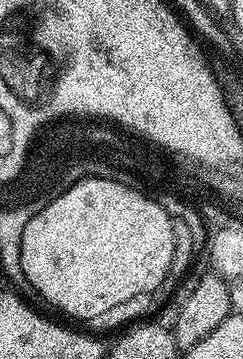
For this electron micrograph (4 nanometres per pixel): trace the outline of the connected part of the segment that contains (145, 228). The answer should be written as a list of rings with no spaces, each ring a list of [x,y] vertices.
[[[93,176],[93,184],[71,185],[35,214],[29,232],[25,232],[25,272],[29,272],[29,280],[53,304],[61,304],[65,312],[77,312],[77,319],[103,314],[111,306],[135,298],[135,294],[155,290],[171,266],[169,252],[173,252],[173,240],[169,240],[169,220],[161,216],[161,208],[153,208],[149,200],[136,200],[132,190],[105,192],[105,184],[106,177]]]

